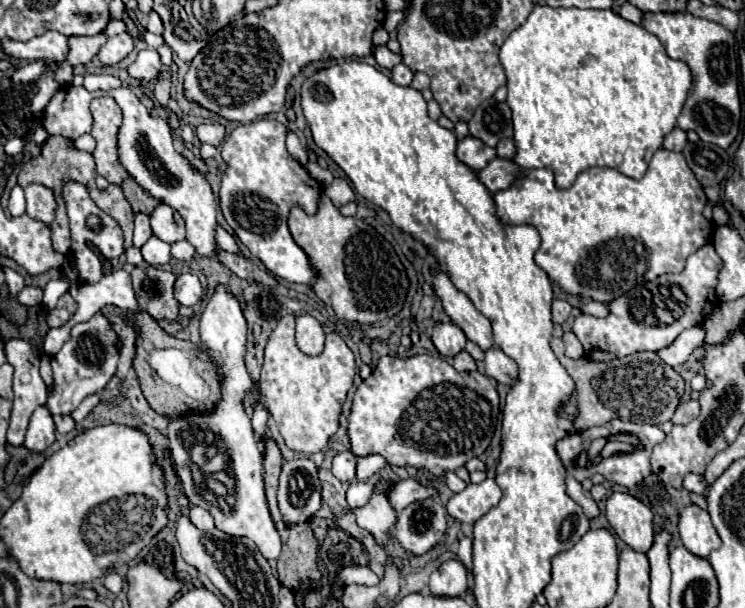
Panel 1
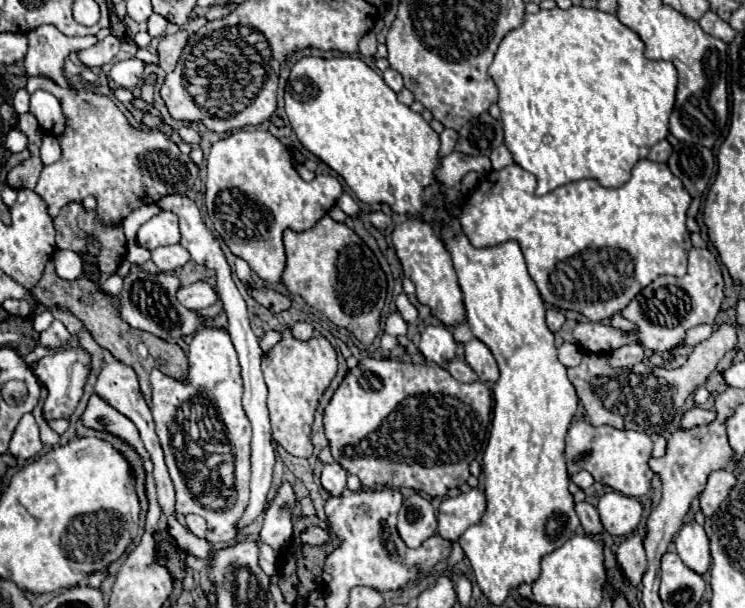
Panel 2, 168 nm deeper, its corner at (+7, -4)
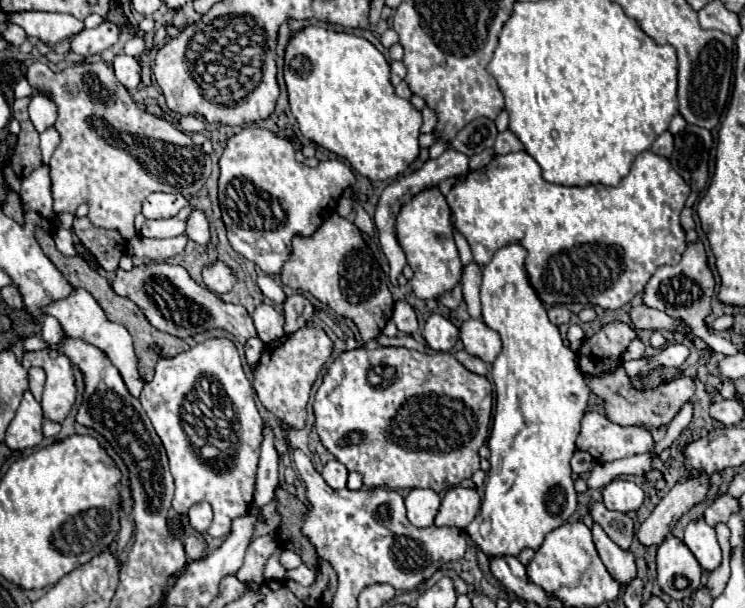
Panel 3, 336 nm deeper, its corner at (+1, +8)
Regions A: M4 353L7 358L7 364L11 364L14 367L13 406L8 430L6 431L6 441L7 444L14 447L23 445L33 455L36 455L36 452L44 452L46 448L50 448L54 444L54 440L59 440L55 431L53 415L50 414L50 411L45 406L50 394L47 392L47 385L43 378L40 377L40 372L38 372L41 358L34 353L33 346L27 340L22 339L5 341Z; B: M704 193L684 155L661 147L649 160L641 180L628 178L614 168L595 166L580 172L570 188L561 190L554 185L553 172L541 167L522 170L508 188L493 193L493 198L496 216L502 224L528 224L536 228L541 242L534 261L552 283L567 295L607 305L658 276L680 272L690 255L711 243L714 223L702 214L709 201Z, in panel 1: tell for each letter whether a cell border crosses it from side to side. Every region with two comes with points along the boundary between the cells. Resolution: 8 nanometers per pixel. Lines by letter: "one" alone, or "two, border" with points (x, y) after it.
A: two, border (44, 405), (40, 405), (29, 417), (23, 437), (23, 444)
B: one

